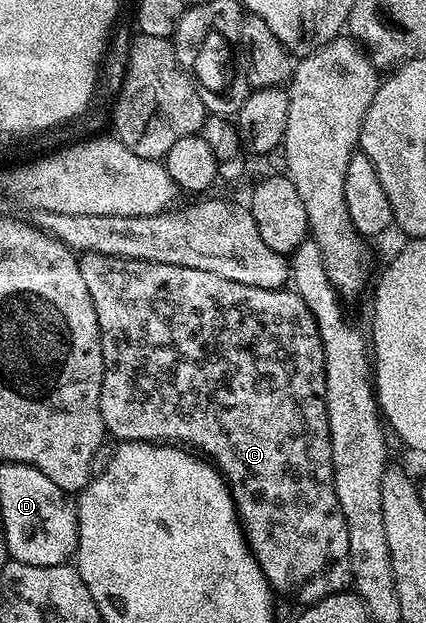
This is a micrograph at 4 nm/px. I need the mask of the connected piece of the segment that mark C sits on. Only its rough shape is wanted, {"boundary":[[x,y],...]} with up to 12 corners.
{"boundary":[[86,252],[117,441],[191,446],[273,593],[352,580],[287,287]]}

